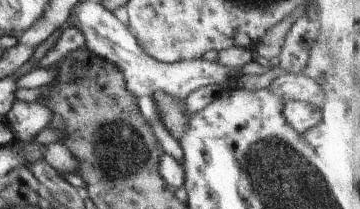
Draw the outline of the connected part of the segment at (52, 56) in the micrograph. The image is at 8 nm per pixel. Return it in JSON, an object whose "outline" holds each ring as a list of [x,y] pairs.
{"outline":[[[68,24],[60,33],[53,47],[50,48],[42,59],[35,63],[32,69],[56,66],[68,53],[87,47],[82,31]]]}

